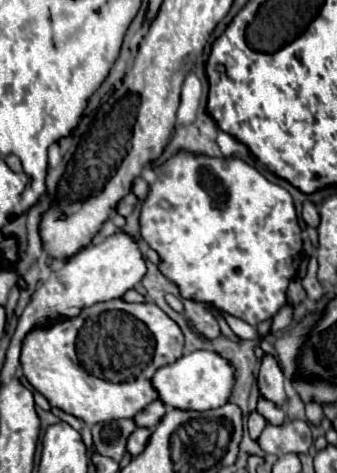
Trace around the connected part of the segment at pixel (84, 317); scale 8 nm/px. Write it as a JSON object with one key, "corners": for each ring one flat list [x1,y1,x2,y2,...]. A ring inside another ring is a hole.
{"corners":[[109,300,81,310,77,318,29,332,21,348,21,368,51,406,93,426,97,422,133,418,157,400,159,394,151,378,157,368,181,358,183,346,181,328,157,304],[151,340,153,348,149,346]]}

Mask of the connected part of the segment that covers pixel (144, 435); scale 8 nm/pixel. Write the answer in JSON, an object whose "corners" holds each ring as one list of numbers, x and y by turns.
{"corners":[[139,426,139,428,129,436,127,450,129,450,133,456,141,454,141,450,145,450,145,446,147,446,147,442,149,442,149,436,151,436,151,430]]}

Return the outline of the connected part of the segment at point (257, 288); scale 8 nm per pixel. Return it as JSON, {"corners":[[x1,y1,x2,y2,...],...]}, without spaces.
{"corners":[[177,152,175,156,171,156,165,164,157,166,157,180,153,184,149,184,149,196,141,202,141,214,139,214,139,228,141,228,141,238,159,254,161,264,159,270,161,274,171,280,183,298,187,300,195,300,195,302,205,302,205,304,213,304,217,310,227,312,235,318,245,320,251,326,257,326,259,322,271,320,283,306,285,306,285,298,287,298,287,286,289,282,295,278,299,262,301,262,301,248,303,248,303,240,301,240,301,228,299,228,299,220,297,220,297,210,293,204,291,194,269,182,263,174,259,174,253,166,249,166,247,162,239,160,239,158,211,158,205,154,193,154,193,152]]}

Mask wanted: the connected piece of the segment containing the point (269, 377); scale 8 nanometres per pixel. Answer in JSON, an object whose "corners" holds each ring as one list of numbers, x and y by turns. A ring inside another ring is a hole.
{"corners":[[271,356,263,358,261,370,257,374,257,384,259,384,261,398,265,398,277,406,283,406,287,402,287,394,283,390,283,374]]}

